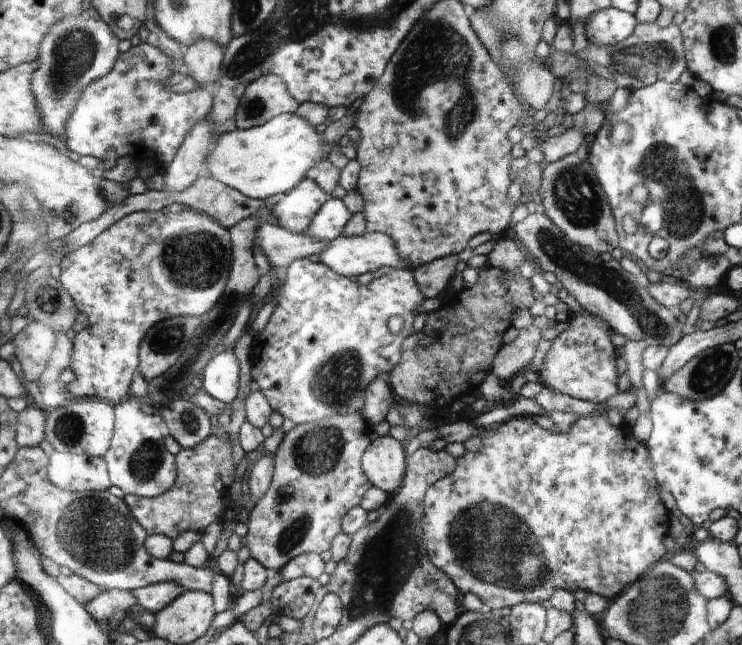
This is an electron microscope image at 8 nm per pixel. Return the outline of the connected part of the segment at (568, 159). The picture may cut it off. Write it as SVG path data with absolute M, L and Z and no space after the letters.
M574 152L556 162L548 163L542 170L538 198L540 210L573 243L578 243L582 248L591 248L596 256L619 247L611 206L589 157L580 159Z

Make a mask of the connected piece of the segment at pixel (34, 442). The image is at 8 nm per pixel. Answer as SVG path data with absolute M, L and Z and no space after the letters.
M28 406L20 412L17 439L21 447L39 447L44 440L48 439L46 412L40 406Z

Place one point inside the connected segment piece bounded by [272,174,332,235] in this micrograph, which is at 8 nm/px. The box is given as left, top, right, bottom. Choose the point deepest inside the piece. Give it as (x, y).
(295, 211)

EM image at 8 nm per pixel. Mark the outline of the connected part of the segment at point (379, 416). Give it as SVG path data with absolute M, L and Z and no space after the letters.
M380 376L374 380L374 384L366 389L365 408L361 415L366 418L371 426L379 424L382 420L386 421L388 410L394 402L392 402L392 394L390 392L390 384L388 384L387 376Z

